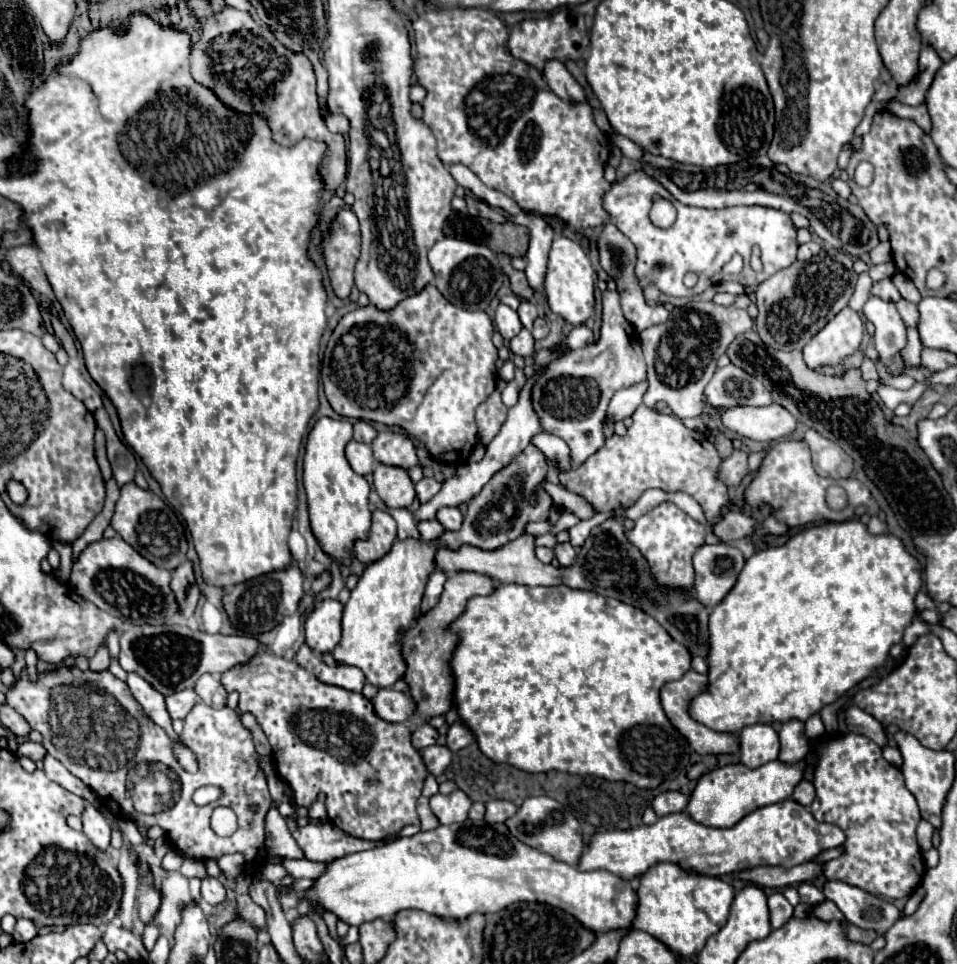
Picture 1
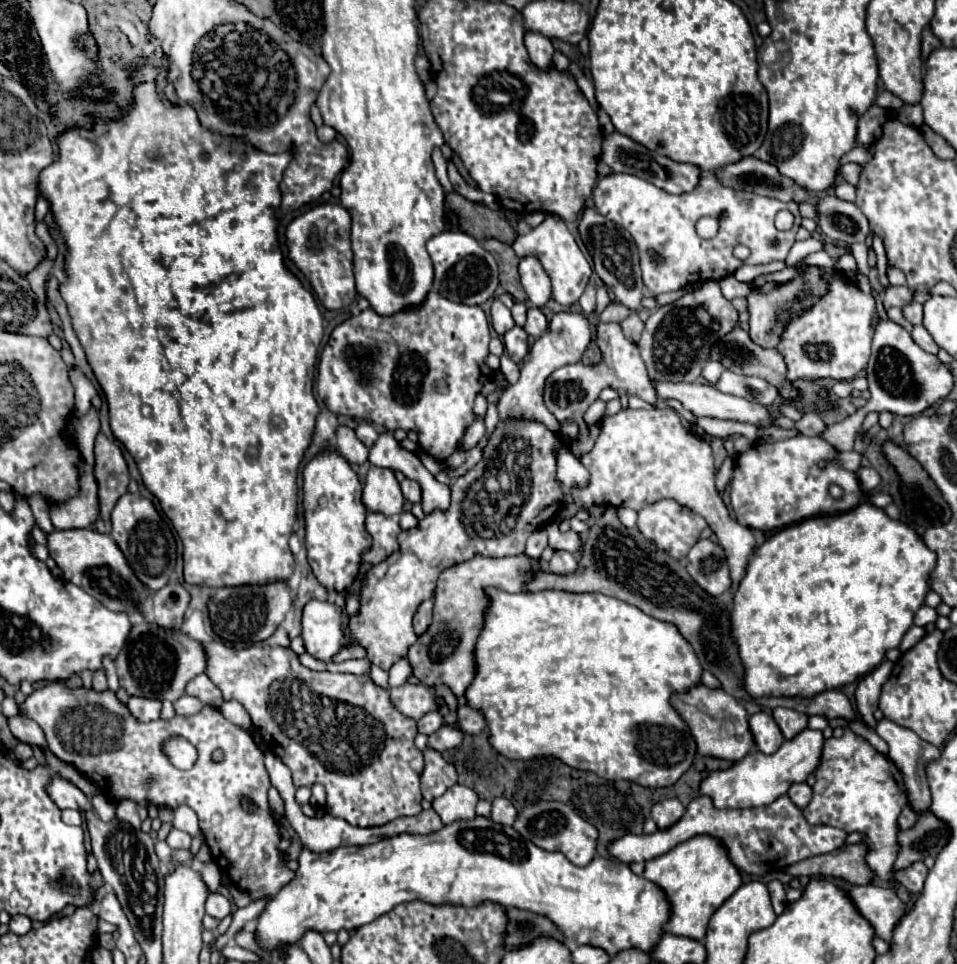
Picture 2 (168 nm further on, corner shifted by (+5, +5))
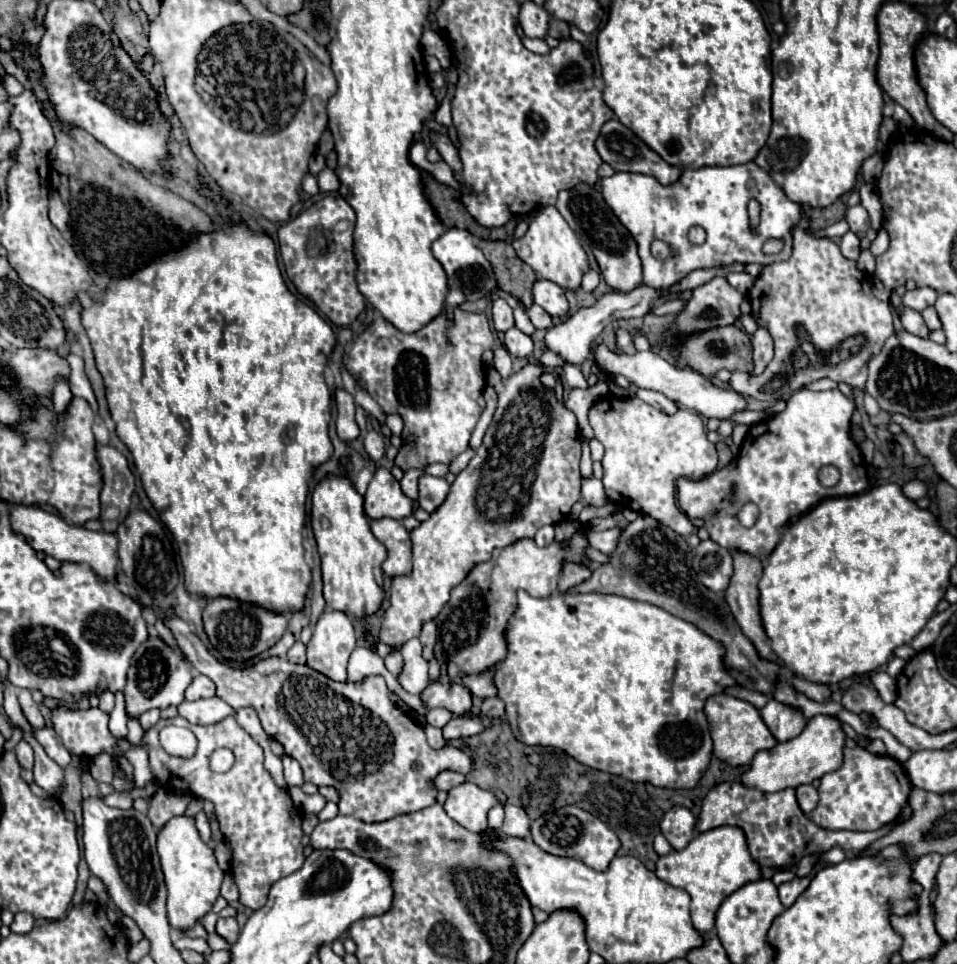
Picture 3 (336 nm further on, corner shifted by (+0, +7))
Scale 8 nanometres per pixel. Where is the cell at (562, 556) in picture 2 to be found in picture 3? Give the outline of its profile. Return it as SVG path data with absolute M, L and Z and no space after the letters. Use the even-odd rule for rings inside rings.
M564 562L562 570L560 570L560 578L558 578L558 588L568 590L568 588L572 588L572 584L580 584L580 580L586 580L590 574L592 574L592 570L584 564Z

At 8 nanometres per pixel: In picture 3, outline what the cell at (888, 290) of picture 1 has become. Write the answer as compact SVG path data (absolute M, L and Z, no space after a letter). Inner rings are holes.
M914 288L914 290L908 290L904 296L902 296L902 302L904 306L912 308L912 310L924 310L926 306L934 306L938 294L936 290L932 288Z

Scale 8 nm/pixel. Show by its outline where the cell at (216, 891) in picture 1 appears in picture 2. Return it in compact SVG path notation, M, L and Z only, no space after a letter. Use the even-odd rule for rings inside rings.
M209 892L209 898L207 898L207 914L209 914L209 916L213 916L213 918L217 918L217 920L223 920L223 918L229 916L229 912L231 912L229 906L231 906L231 904L229 904L229 900L227 900L225 896Z

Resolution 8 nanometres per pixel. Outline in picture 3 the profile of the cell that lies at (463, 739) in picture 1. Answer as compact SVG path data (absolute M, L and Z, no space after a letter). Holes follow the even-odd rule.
M486 698L480 706L480 714L486 718L502 718L504 716L504 702L500 698Z

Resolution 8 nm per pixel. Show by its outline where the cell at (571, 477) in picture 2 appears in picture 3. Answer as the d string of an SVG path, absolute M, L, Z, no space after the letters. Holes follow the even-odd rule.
M582 478L582 504L586 506L604 506L608 502L604 494L604 486L600 480L594 478Z

